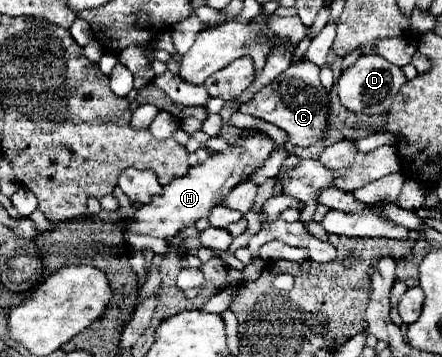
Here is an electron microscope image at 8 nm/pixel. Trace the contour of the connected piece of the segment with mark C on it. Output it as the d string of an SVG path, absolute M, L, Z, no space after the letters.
M311 61L289 65L289 69L285 69L273 83L265 85L253 95L251 101L243 103L241 111L281 127L289 135L289 141L295 145L313 145L315 141L323 139L329 109L329 97L319 81L319 71L321 69Z

